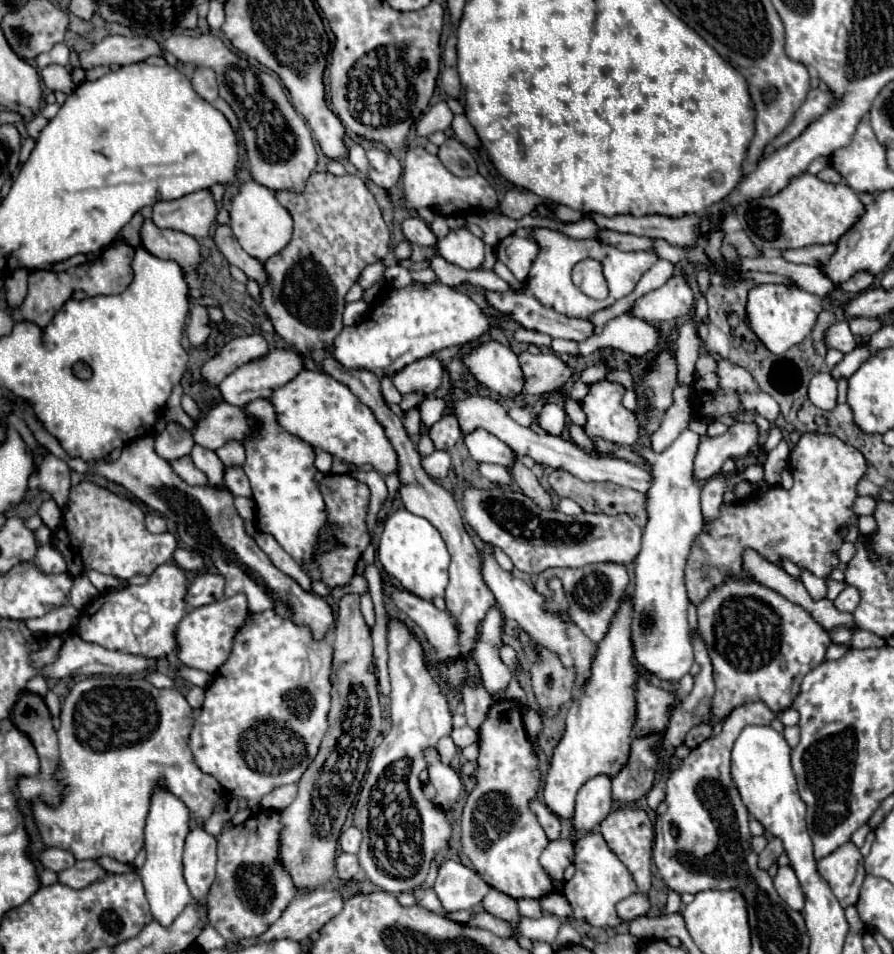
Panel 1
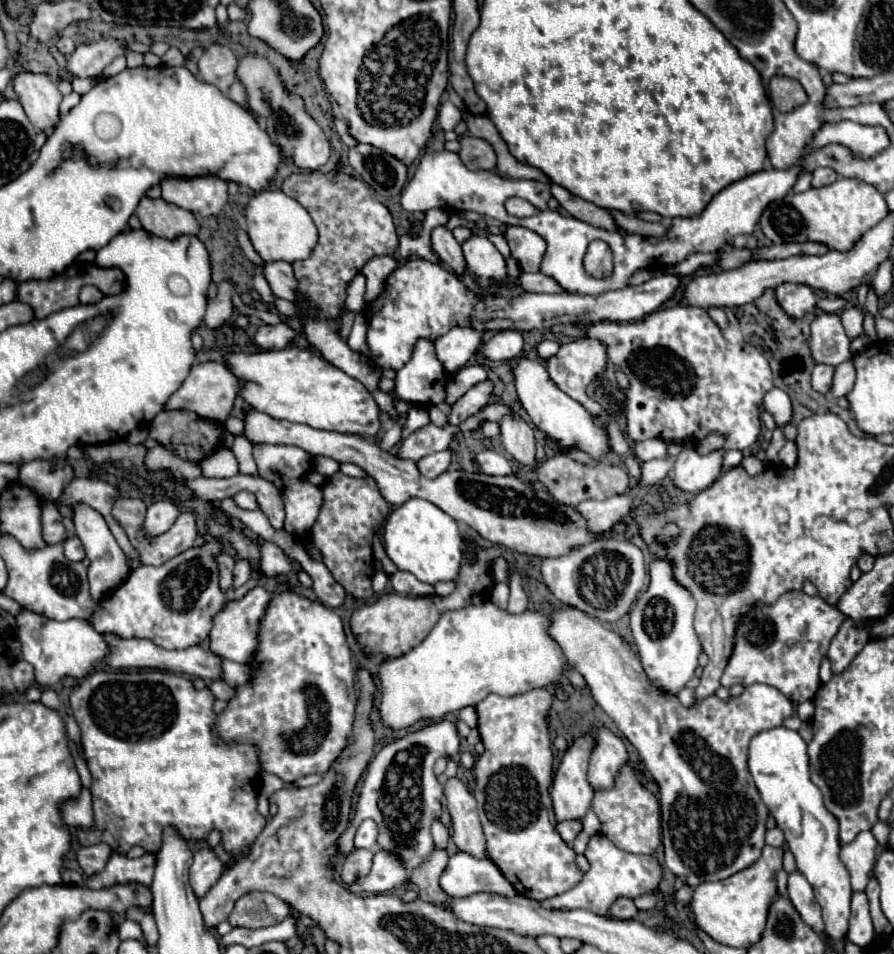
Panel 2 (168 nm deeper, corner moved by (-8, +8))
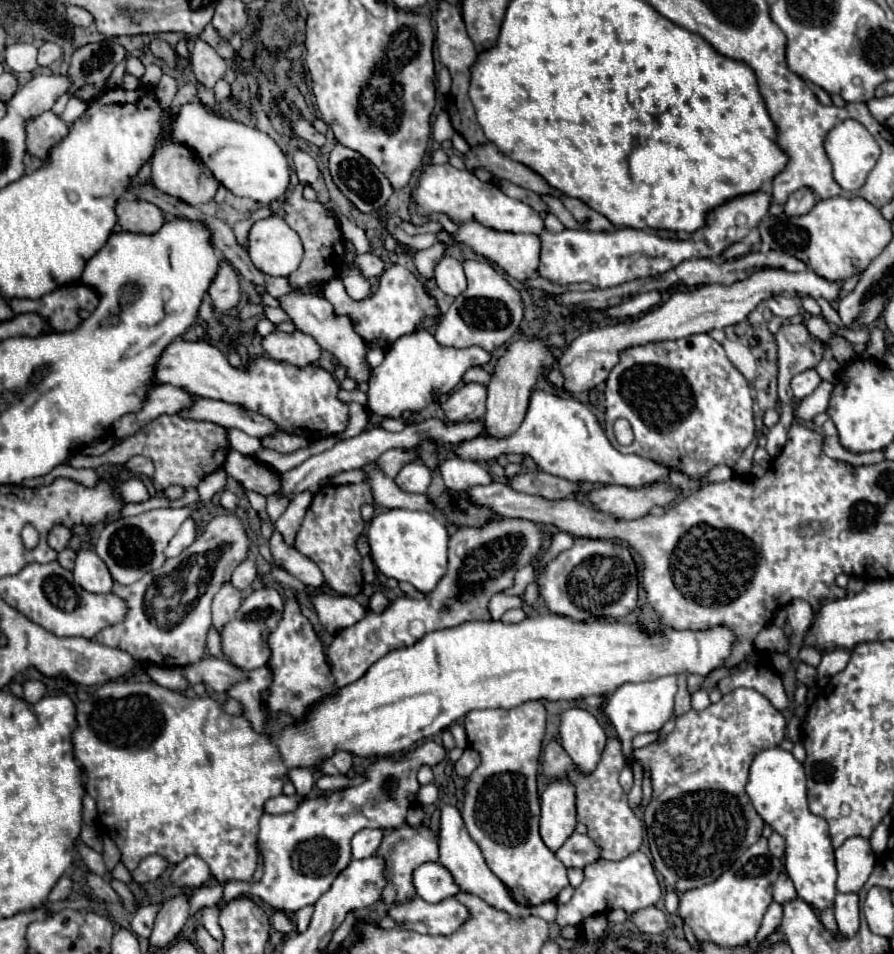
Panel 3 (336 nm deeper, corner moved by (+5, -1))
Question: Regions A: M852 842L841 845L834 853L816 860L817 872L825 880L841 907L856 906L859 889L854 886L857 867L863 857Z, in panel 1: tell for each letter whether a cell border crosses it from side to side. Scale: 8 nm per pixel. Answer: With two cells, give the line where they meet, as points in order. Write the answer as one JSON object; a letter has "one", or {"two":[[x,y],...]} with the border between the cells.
{"A":"one"}

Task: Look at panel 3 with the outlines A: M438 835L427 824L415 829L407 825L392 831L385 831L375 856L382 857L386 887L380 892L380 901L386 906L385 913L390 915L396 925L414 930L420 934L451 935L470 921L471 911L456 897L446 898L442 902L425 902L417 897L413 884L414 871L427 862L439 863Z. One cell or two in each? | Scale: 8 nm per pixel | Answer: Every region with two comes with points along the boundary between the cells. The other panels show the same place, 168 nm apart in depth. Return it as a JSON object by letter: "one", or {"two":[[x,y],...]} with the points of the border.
{"A":{"two":[[416,896],[403,902],[392,904],[387,908]]}}

